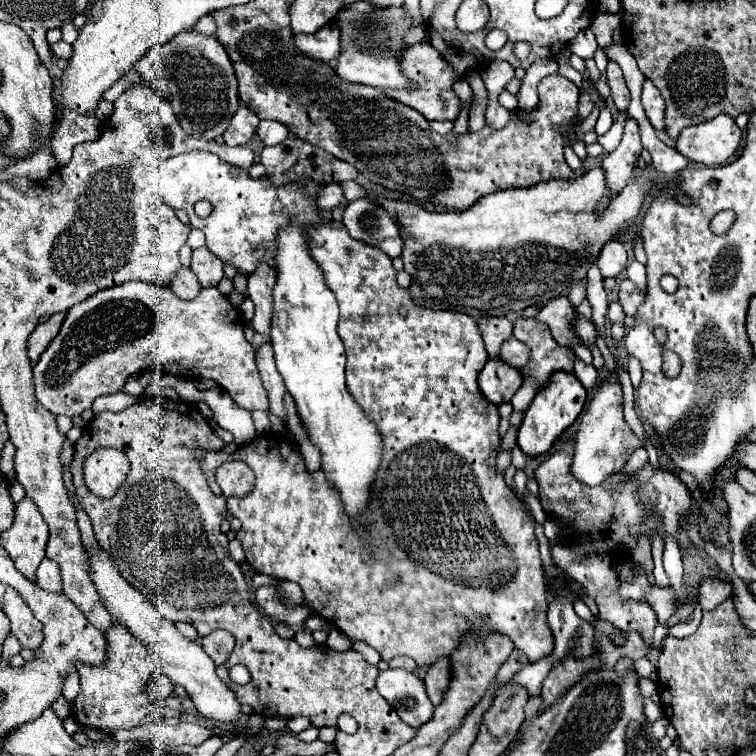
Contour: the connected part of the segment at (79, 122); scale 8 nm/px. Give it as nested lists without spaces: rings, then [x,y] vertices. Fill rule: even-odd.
[[[74,112],[62,116],[58,128],[54,130],[50,148],[58,164],[68,164],[72,158],[72,148],[80,142],[92,142],[100,136],[100,120],[96,116],[78,116]]]

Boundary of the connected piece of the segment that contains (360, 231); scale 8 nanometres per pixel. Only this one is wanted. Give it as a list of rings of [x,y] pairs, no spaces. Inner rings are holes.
[[[354,200],[346,204],[342,224],[356,240],[370,246],[378,246],[390,258],[402,254],[404,240],[400,238],[400,228],[384,208],[370,200]]]

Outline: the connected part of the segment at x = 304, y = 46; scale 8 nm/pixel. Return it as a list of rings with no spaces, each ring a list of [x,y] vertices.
[[[330,22],[328,26],[320,28],[318,32],[310,34],[310,36],[296,36],[296,48],[306,54],[306,56],[314,56],[318,60],[334,60],[338,58],[340,52],[340,30],[336,22]]]

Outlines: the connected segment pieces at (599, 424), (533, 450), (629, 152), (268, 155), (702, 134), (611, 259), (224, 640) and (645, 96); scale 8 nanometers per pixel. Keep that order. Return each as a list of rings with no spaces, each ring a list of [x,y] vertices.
[[[618,374],[608,376],[602,380],[602,384],[596,388],[592,402],[584,410],[580,418],[580,428],[576,432],[576,454],[572,464],[572,474],[582,480],[588,486],[602,484],[612,472],[618,472],[628,462],[630,454],[642,446],[640,438],[632,432],[632,428],[624,420],[622,412],[622,384],[618,380]]]
[[[554,372],[550,376],[550,384],[542,388],[542,392],[536,392],[530,408],[526,410],[524,422],[518,430],[518,446],[528,456],[538,456],[542,452],[548,452],[552,442],[578,418],[586,402],[586,390],[582,382],[574,376],[574,372]]]
[[[628,118],[620,146],[602,158],[602,168],[606,172],[610,196],[618,194],[628,184],[630,176],[634,174],[634,166],[640,152],[642,152],[642,144],[640,144],[640,134],[638,134],[638,124],[636,120]]]
[[[288,136],[282,144],[276,146],[266,146],[260,154],[260,162],[266,166],[266,172],[272,176],[274,184],[288,184],[294,180],[302,180],[302,178],[310,178],[318,184],[330,184],[330,182],[346,182],[346,180],[356,180],[358,170],[352,168],[352,164],[346,164],[342,160],[338,160],[336,156],[330,156],[328,152],[324,152],[318,146],[306,144],[296,136]]]
[[[720,114],[714,120],[688,126],[682,130],[676,148],[690,162],[704,166],[724,164],[742,142],[742,130],[736,126],[734,118]]]
[[[614,238],[604,244],[600,256],[598,256],[598,268],[604,278],[614,278],[626,268],[626,248],[620,238]]]
[[[214,630],[202,638],[202,648],[216,666],[222,666],[228,660],[230,652],[234,650],[234,642],[236,640],[234,640],[234,636],[230,636],[230,632]]]
[[[646,80],[644,88],[642,88],[642,104],[644,104],[644,110],[646,110],[646,116],[648,116],[650,124],[656,130],[666,130],[666,126],[664,126],[666,104],[664,104],[662,94],[658,92],[658,88],[650,80]]]

